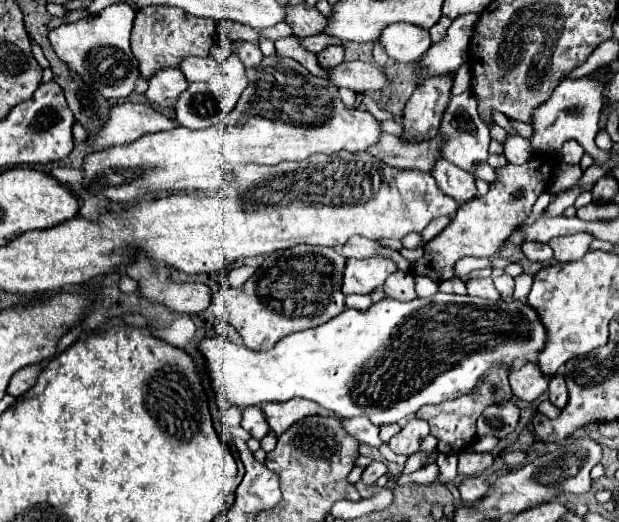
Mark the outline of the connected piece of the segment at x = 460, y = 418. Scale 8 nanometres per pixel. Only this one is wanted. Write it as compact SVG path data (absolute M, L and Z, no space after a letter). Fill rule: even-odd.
M494 364L490 370L486 370L482 374L482 378L478 380L478 386L470 394L464 394L462 398L456 398L450 402L442 402L438 406L422 406L416 412L416 418L422 418L430 424L430 434L438 440L438 452L456 454L474 442L476 420L484 412L484 408L488 408L492 404L508 402L510 398L512 398L512 390L508 386L508 368Z

